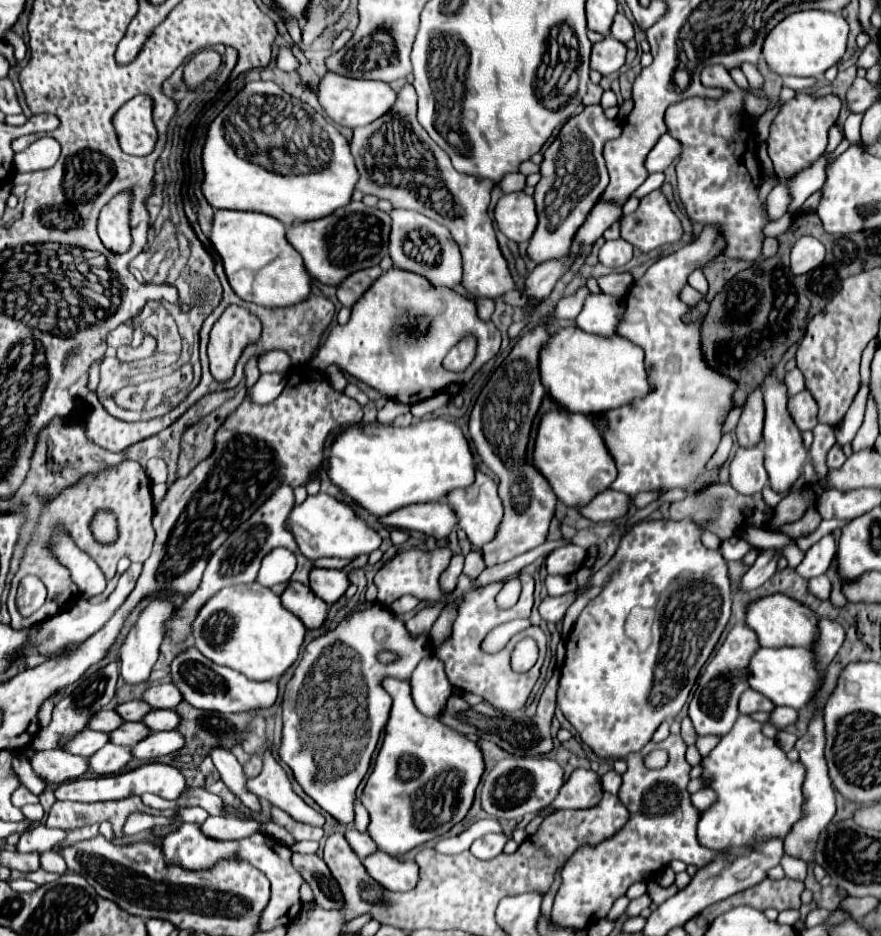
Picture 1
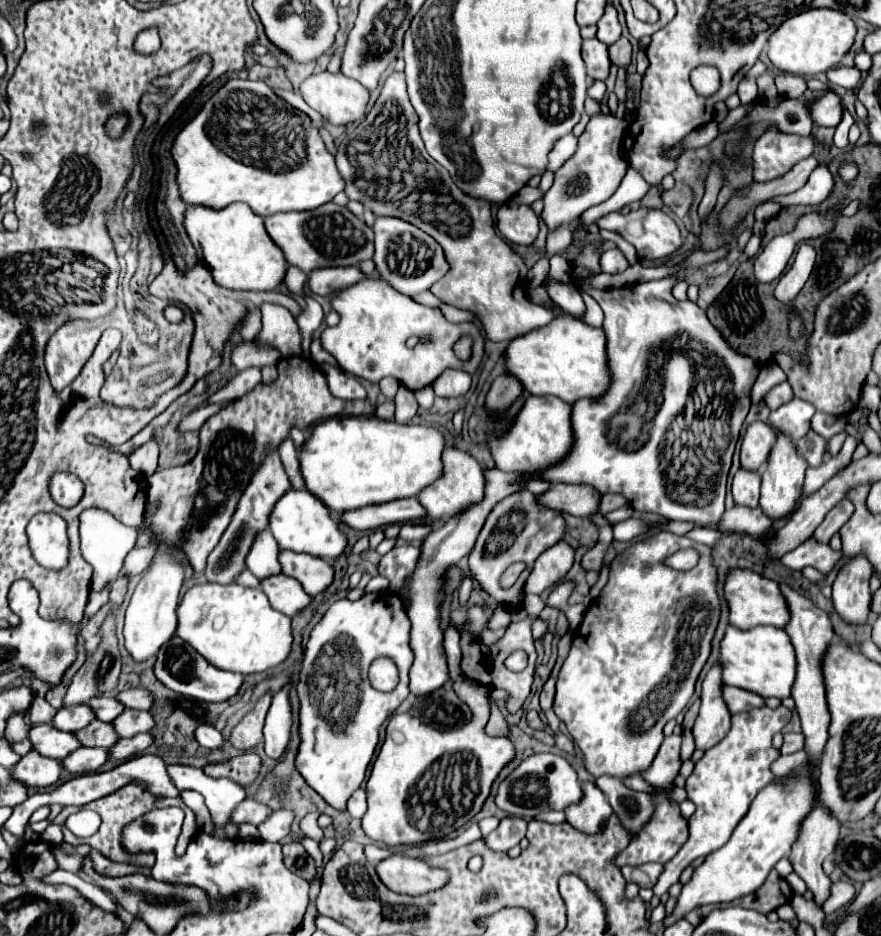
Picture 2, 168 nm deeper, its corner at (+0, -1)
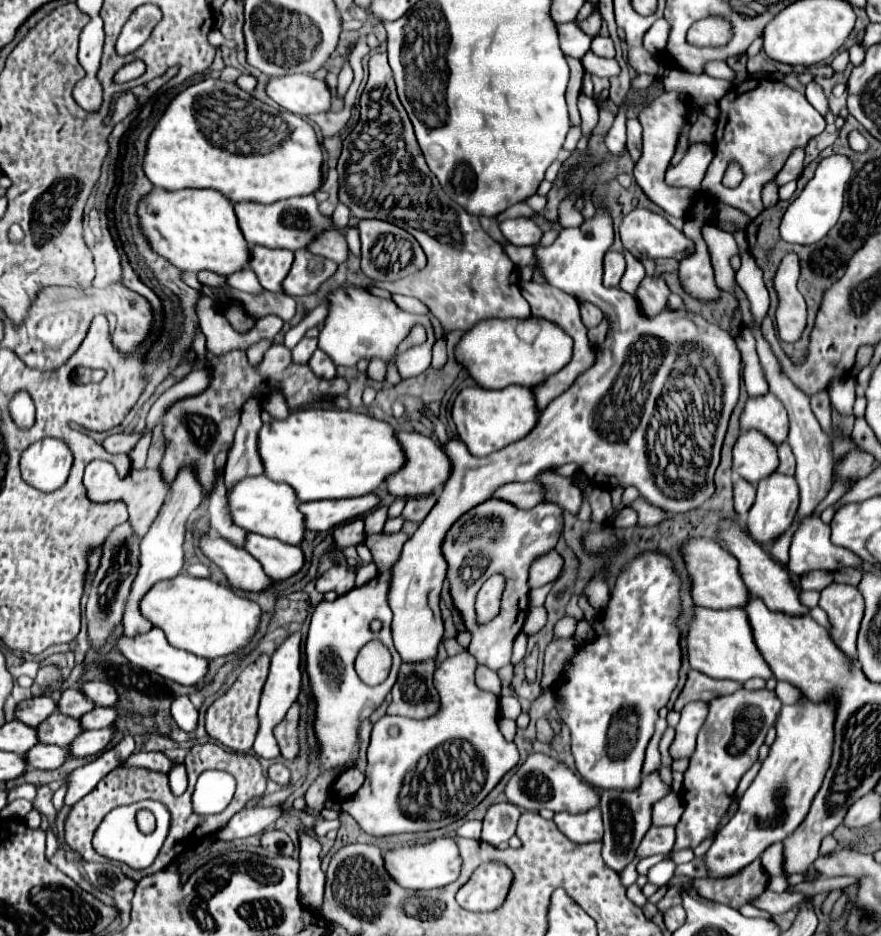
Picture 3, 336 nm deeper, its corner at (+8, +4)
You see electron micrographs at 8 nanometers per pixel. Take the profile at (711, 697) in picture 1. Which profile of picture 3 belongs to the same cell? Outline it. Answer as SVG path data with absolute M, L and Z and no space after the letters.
M689 702L681 710L681 720L675 728L675 740L669 746L669 754L673 760L691 758L695 752L695 738L699 728L707 718L707 704L705 702Z

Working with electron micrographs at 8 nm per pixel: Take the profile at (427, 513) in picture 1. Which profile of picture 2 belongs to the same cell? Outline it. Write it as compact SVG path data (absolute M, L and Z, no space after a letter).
M397 499L395 503L383 503L379 507L361 507L359 511L341 513L339 519L353 529L371 531L387 525L403 525L417 519L425 519L427 511L419 499Z

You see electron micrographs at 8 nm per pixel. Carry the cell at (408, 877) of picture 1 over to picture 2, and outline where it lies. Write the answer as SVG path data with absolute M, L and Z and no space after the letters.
M391 855L377 863L375 869L379 879L391 891L403 895L423 895L425 891L439 889L447 883L447 873L405 855Z

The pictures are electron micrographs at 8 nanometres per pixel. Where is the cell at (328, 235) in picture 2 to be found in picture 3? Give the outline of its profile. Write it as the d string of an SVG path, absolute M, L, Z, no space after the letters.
M313 194L309 196L297 196L297 198L285 198L277 200L273 204L261 204L261 202L233 202L235 216L239 222L239 228L247 242L251 246L267 246L267 248L287 248L287 250L301 250L307 248L307 244L325 228L335 228L331 218L325 218L319 214L319 204Z

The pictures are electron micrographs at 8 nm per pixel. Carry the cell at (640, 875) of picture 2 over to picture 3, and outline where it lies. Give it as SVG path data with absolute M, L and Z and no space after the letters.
M659 771L643 776L639 790L633 790L633 792L625 792L625 790L599 792L601 794L599 806L601 806L601 814L603 814L603 824L605 824L605 838L603 838L601 856L609 868L613 868L615 872L621 872L635 858L635 850L637 850L641 838L651 828L651 808L667 792L669 792L669 788L661 782Z

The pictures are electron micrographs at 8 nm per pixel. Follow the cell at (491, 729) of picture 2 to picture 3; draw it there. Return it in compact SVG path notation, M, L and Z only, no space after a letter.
M501 718L501 720L499 720L499 730L501 730L501 734L505 736L505 740L507 740L507 742L513 742L513 738L515 738L515 732L517 732L515 720Z

